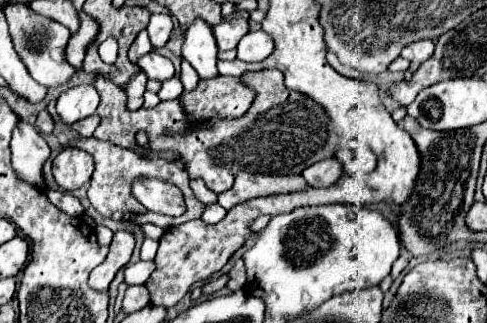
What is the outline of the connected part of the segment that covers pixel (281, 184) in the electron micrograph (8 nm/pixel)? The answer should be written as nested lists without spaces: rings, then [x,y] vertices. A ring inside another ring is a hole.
[[[241,172],[237,174],[231,190],[217,194],[217,202],[225,210],[229,210],[237,204],[243,204],[259,196],[291,194],[291,192],[301,192],[305,188],[307,188],[307,182],[303,180],[303,176],[267,176],[267,174]]]

